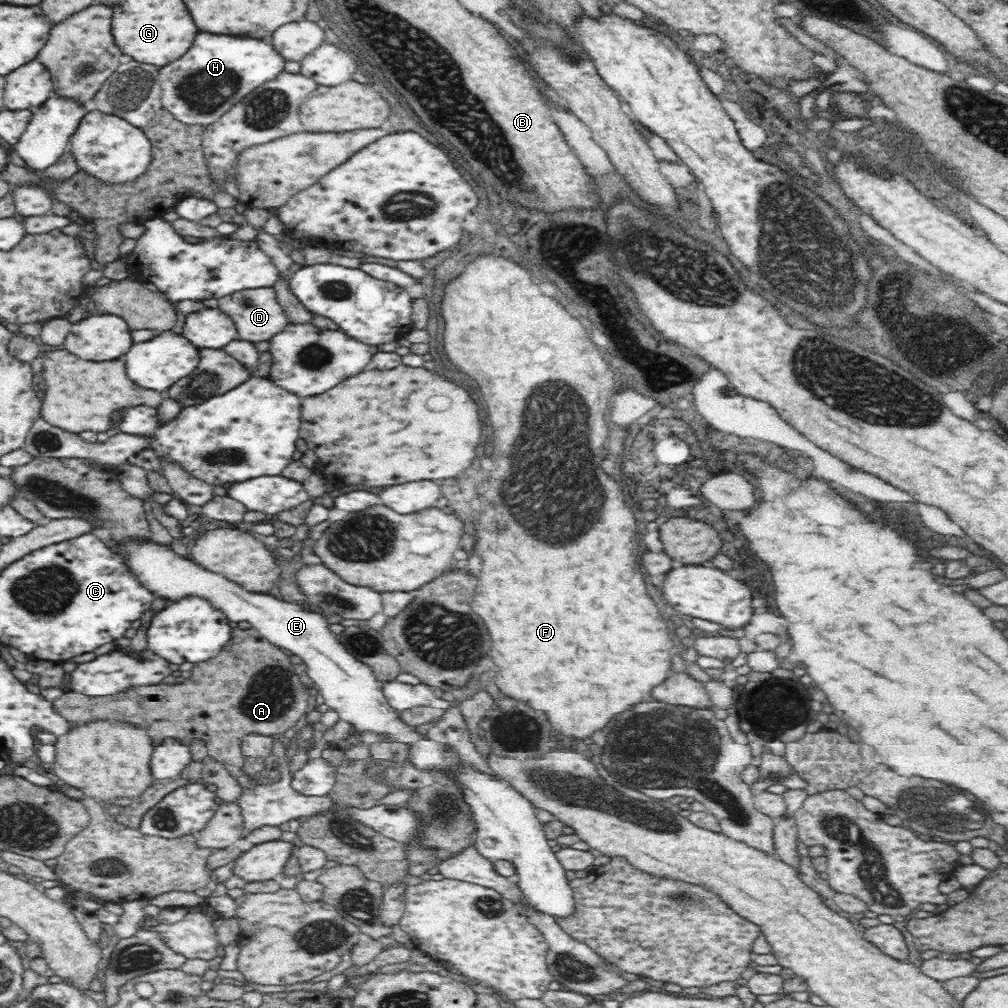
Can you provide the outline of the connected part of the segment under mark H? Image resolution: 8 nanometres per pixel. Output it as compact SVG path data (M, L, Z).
M200 32L180 60L159 67L161 103L183 126L205 128L260 84L275 79L284 71L284 63L279 52L264 40Z

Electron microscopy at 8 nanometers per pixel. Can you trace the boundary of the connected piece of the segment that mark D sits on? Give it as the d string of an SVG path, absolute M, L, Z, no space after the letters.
M272 287L235 292L220 298L218 308L236 322L240 338L248 342L270 340L289 322Z

